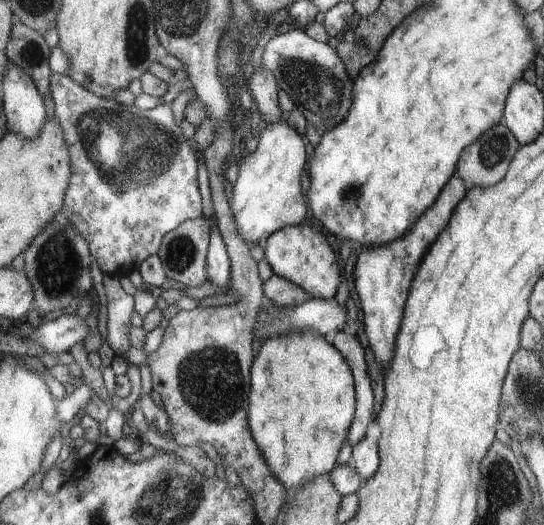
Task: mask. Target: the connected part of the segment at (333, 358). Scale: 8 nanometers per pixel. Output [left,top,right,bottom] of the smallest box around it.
[248,328,356,491]

